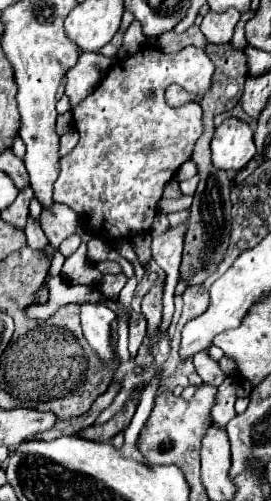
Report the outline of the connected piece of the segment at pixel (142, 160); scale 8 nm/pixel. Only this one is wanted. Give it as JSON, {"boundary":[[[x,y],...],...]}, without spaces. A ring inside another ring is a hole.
{"boundary":[[[185,46],[177,54],[165,54],[157,48],[141,48],[137,54],[125,60],[117,60],[107,72],[107,78],[103,78],[101,86],[97,86],[97,90],[73,110],[79,142],[67,156],[59,160],[61,172],[53,186],[53,200],[67,204],[71,210],[81,214],[85,218],[87,230],[93,232],[93,236],[117,240],[147,232],[157,214],[157,202],[163,194],[163,188],[179,170],[179,162],[183,162],[183,158],[191,158],[193,144],[201,134],[199,102],[191,100],[183,106],[171,108],[165,102],[165,88],[169,84],[179,84],[189,94],[203,96],[211,90],[213,72],[215,66],[207,58],[205,50],[195,46]],[[149,90],[155,92],[153,100],[145,98]]]}

